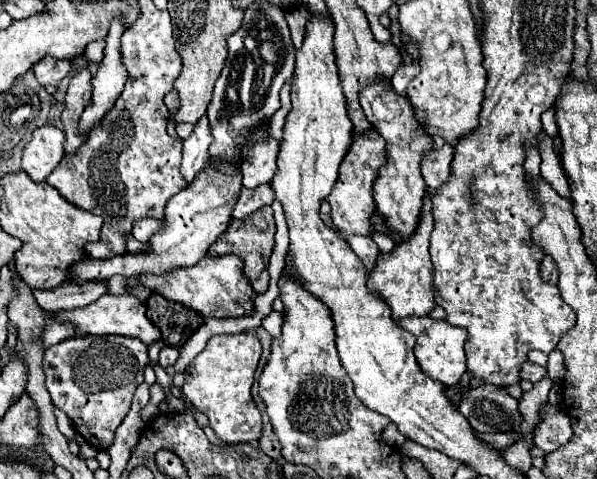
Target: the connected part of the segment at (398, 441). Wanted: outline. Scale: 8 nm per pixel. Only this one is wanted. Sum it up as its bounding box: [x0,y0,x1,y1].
[381,423,407,447]

